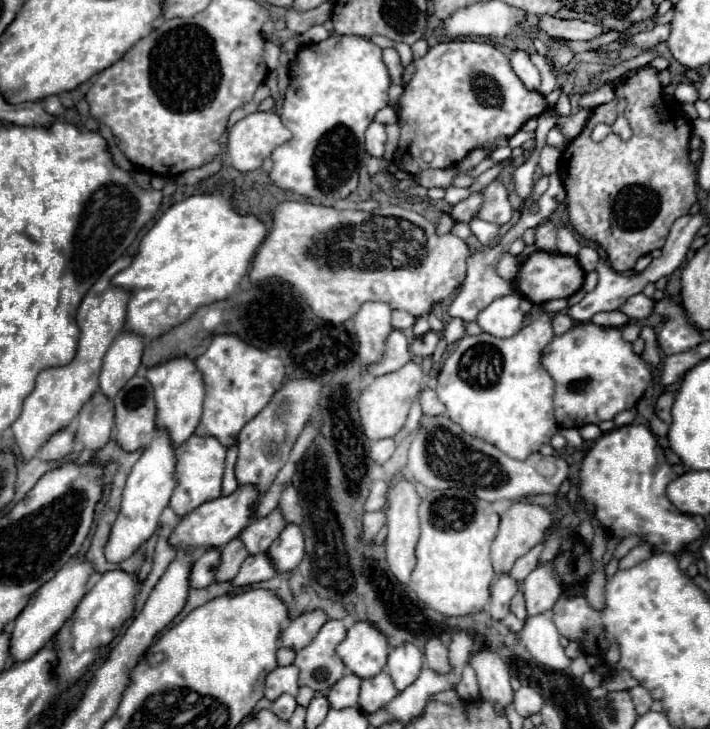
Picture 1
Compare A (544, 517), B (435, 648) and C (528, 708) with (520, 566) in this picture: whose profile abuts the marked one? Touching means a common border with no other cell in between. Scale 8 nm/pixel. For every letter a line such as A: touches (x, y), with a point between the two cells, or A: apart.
A: touches (524, 555)
B: apart
C: apart

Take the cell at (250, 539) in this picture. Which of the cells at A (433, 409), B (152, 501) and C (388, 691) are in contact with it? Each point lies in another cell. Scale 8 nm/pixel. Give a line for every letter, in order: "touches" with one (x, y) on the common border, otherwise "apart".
A: apart
B: apart
C: apart

